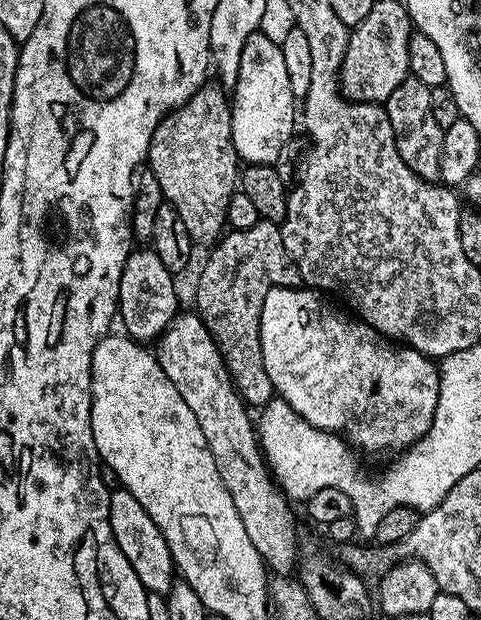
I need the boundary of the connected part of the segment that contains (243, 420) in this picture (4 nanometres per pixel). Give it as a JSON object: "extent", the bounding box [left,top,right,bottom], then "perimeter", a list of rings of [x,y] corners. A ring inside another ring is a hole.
{"extent":[155,312,299,574],"perimeter":[[[178,312],[177,316],[173,318],[171,324],[166,327],[164,333],[161,334],[159,340],[156,342],[155,356],[163,367],[167,379],[171,379],[171,383],[175,383],[175,391],[179,391],[179,395],[183,395],[187,407],[191,407],[191,412],[195,414],[195,419],[199,419],[199,428],[203,431],[203,439],[207,439],[207,447],[211,447],[211,456],[215,459],[215,467],[219,467],[219,479],[223,479],[223,487],[227,487],[227,491],[231,491],[231,503],[235,503],[235,511],[239,511],[239,519],[243,519],[243,528],[247,530],[247,535],[250,537],[251,543],[255,543],[255,551],[259,551],[259,555],[265,560],[266,566],[268,566],[274,574],[292,574],[299,561],[299,548],[297,549],[297,525],[293,522],[292,507],[294,508],[294,506],[291,504],[290,498],[286,497],[279,488],[279,485],[266,462],[265,454],[261,452],[259,434],[255,428],[254,418],[249,418],[250,410],[247,408],[245,402],[241,400],[237,390],[234,389],[233,382],[229,380],[229,370],[225,368],[225,361],[221,357],[221,352],[217,349],[217,344],[213,341],[212,335],[209,334],[208,327],[201,322],[200,316],[198,316],[196,312]]]}

